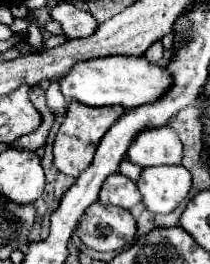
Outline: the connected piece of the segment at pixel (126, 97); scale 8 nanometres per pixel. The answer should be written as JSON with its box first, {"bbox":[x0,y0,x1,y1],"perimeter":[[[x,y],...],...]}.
{"bbox":[60,57,172,109],"perimeter":[[[106,57],[106,59],[90,59],[76,63],[70,73],[60,81],[60,89],[64,97],[80,101],[90,107],[102,105],[122,105],[124,109],[134,109],[146,103],[154,103],[162,99],[166,89],[172,87],[170,73],[150,63],[142,57]]]}

